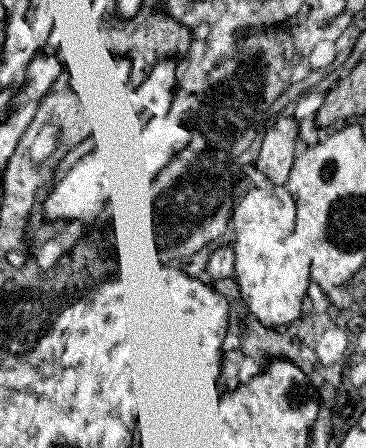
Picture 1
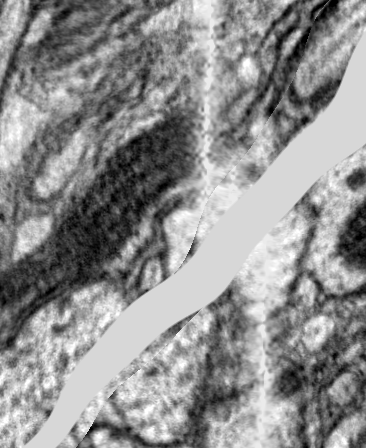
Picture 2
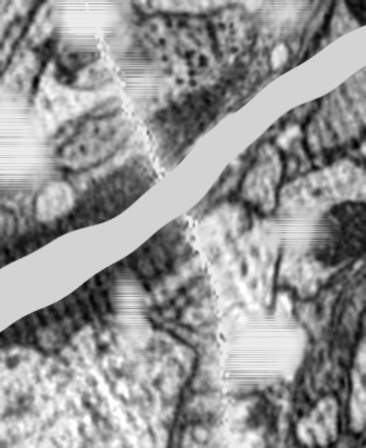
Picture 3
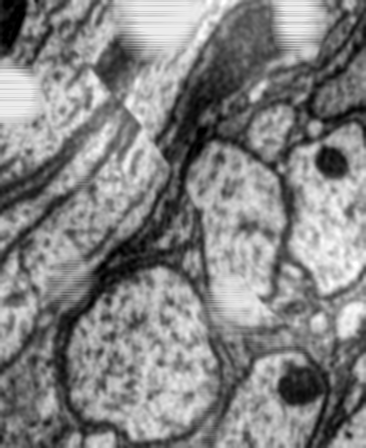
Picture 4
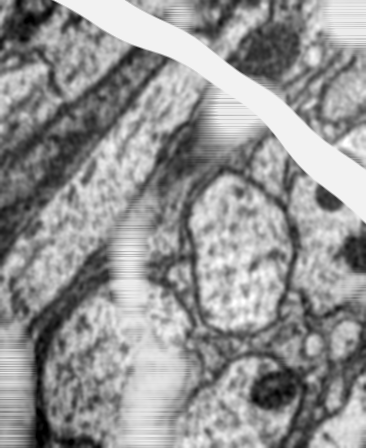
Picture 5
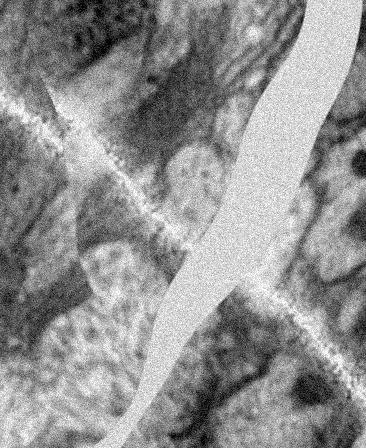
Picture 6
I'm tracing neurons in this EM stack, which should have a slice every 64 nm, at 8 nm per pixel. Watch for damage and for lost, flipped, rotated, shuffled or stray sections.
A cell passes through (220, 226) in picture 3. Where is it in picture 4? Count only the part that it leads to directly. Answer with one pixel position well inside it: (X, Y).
(227, 212)

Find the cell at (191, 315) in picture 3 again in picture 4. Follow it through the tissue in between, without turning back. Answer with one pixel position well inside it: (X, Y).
(193, 264)

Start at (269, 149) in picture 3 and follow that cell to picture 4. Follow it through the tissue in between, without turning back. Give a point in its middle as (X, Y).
(266, 138)

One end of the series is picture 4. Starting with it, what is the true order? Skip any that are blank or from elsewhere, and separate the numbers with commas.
4, 5, 6, 1, 2, 3

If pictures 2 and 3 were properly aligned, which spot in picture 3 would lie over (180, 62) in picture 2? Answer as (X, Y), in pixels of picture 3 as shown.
(212, 38)

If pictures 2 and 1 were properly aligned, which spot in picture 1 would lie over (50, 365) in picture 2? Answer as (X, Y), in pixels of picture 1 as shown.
(70, 368)

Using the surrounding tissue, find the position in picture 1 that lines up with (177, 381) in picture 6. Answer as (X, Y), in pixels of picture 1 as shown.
(122, 405)

